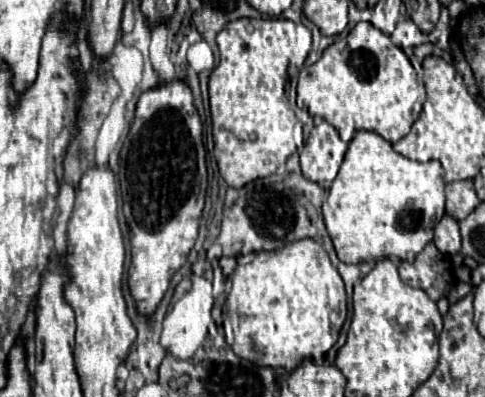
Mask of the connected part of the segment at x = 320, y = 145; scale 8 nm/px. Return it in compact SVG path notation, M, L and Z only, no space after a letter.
M321 121L313 127L301 151L303 175L319 185L329 185L341 167L345 151L347 143L341 141L335 127L331 127L327 121Z

